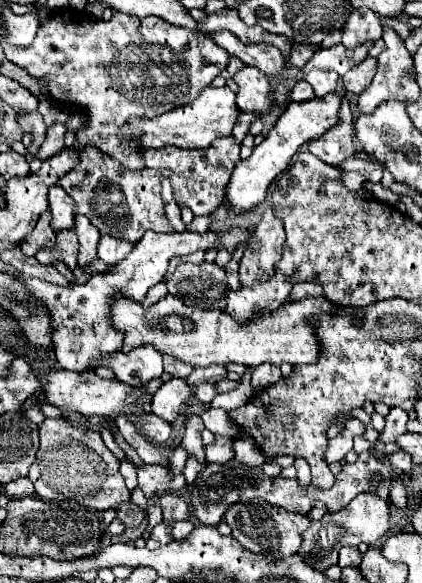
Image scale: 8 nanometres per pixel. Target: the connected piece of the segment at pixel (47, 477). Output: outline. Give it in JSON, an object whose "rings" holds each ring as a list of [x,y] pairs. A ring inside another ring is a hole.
{"rings":[[[45,419],[39,425],[39,437],[41,437],[41,447],[39,447],[37,459],[31,465],[27,477],[33,481],[35,495],[41,501],[75,501],[79,505],[85,505],[91,511],[107,511],[107,509],[113,509],[113,507],[129,501],[131,493],[127,491],[125,481],[119,473],[119,461],[105,447],[105,443],[101,439],[101,433],[77,429],[65,419]]]}

